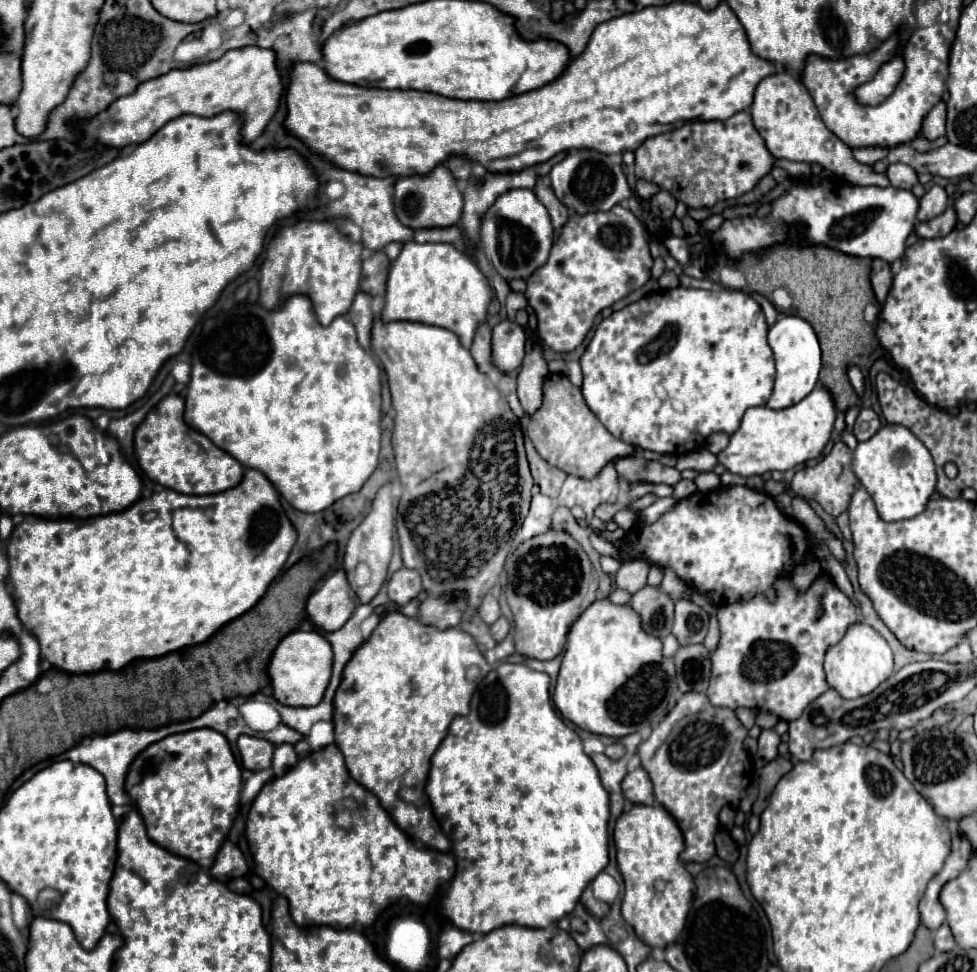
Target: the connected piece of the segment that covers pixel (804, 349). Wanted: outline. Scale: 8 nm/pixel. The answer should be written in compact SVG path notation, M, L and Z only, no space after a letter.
M783 316L769 328L769 346L775 354L777 376L775 376L775 388L767 406L777 410L789 408L799 400L803 400L817 384L821 370L820 344L809 322L805 322L799 316Z

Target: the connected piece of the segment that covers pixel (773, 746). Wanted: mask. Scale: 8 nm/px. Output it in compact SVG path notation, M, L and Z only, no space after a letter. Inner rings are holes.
M763 730L759 736L759 748L755 752L755 760L767 760L771 762L777 756L777 746L779 746L779 736L775 734L775 730Z

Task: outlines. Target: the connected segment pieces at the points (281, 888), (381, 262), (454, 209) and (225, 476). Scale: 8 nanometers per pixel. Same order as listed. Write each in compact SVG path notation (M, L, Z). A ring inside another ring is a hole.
M331 744L323 750L311 752L307 758L301 758L297 762L297 766L293 770L289 770L285 776L281 778L273 778L269 784L265 784L261 788L261 792L257 794L251 810L249 810L249 818L247 818L247 842L249 842L249 852L253 854L253 862L255 862L255 872L283 898L289 900L289 910L291 916L295 920L295 924L299 928L309 928L309 926L331 926L331 928L355 928L355 926L371 926L375 922L375 918L391 904L395 904L401 898L411 900L413 904L427 904L431 894L437 890L437 886L445 880L451 880L453 872L455 872L455 858L451 854L435 854L435 852L425 852L421 848L417 848L401 830L399 826L391 820L391 816L381 808L379 800L375 794L371 794L369 790L365 790L363 786L359 786L347 772L345 762L343 762L343 754L341 750Z
M373 252L371 258L363 260L363 274L361 274L361 292L369 296L383 296L385 294L385 278L389 274L389 260L383 252Z
M443 164L433 168L425 176L399 178L395 184L395 214L405 226L413 230L455 226L461 218L461 210L463 210L463 196L457 188L455 178Z
M169 394L137 426L135 452L143 472L151 480L181 494L219 494L237 486L243 478L243 466L231 454L217 448L205 434L189 428L183 412L185 400Z

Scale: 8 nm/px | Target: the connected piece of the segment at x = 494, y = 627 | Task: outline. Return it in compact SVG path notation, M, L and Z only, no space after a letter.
M501 616L495 624L491 624L491 634L493 634L493 638L497 642L501 642L509 634L509 622L507 622L505 616Z

